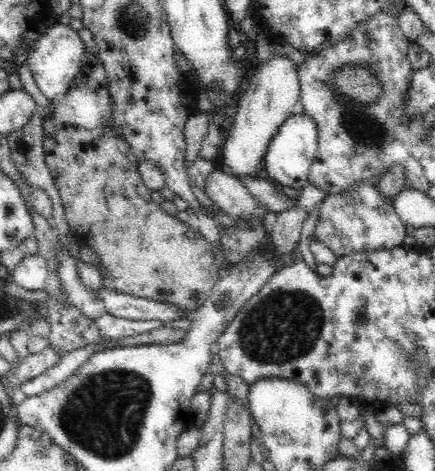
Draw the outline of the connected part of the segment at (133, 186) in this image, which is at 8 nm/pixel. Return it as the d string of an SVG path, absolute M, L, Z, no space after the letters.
M89 51L85 53L80 73L59 99L49 100L49 108L43 124L45 163L59 190L64 216L77 237L85 235L85 245L89 245L99 257L103 287L117 293L173 304L189 313L198 310L219 281L222 266L217 263L210 244L198 229L168 215L160 204L153 201L152 191L138 170L139 158L123 138L109 132L113 101L109 94L109 78L99 56L93 56Z

